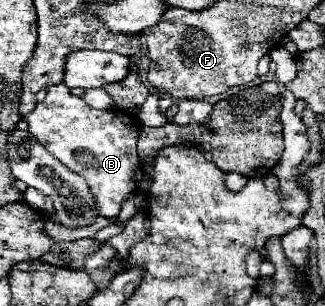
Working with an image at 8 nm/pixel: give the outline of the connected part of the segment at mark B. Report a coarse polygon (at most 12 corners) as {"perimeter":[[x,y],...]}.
{"perimeter":[[45,88],[29,132],[105,218],[143,178],[139,122]]}

